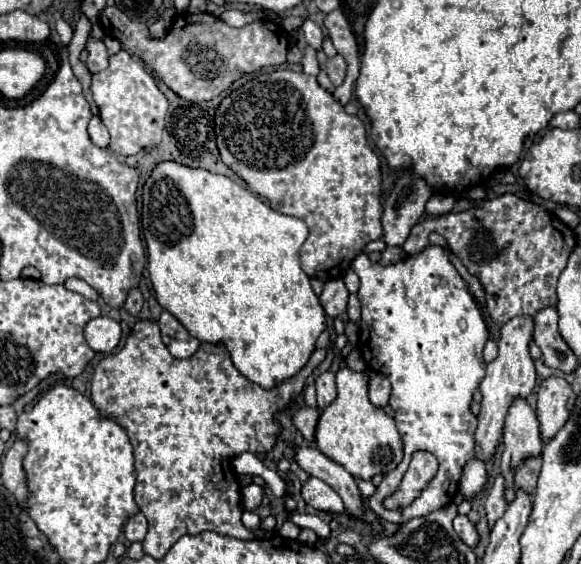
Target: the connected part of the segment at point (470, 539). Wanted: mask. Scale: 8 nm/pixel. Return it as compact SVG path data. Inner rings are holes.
M456 516L456 518L454 518L454 530L456 530L456 534L458 534L470 548L476 548L476 546L478 546L480 536L478 536L476 524L472 524L472 522L468 520L468 516Z

